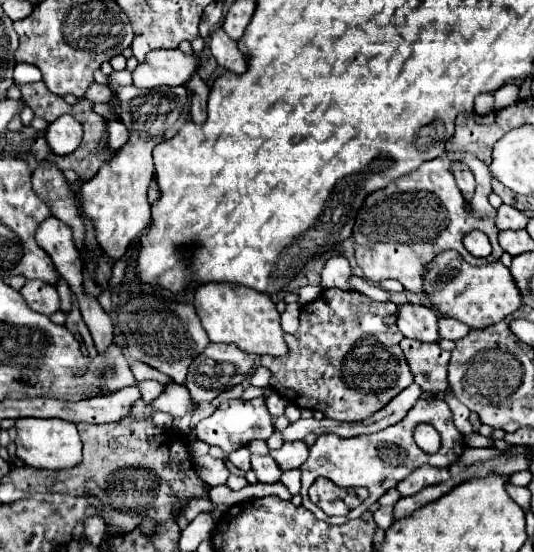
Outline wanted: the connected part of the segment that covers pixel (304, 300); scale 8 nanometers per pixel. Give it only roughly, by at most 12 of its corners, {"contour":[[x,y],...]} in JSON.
{"contour":[[301,287],[299,291],[299,303],[315,301],[323,287]]}

